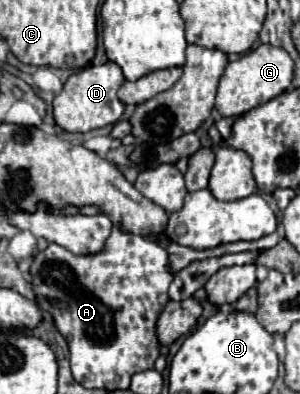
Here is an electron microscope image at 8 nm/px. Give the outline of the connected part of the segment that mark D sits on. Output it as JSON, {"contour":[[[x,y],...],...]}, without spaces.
{"contour":[[[107,61],[103,65],[89,65],[75,71],[65,81],[63,91],[53,99],[55,123],[69,133],[85,133],[117,123],[125,111],[125,105],[117,99],[117,89],[123,85],[123,81],[123,71],[113,61]]]}

